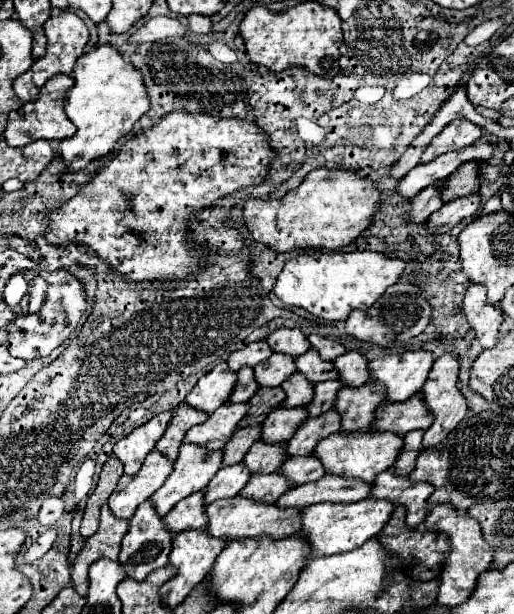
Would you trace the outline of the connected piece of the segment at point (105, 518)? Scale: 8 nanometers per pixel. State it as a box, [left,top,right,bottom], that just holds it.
[72,505,128,597]

